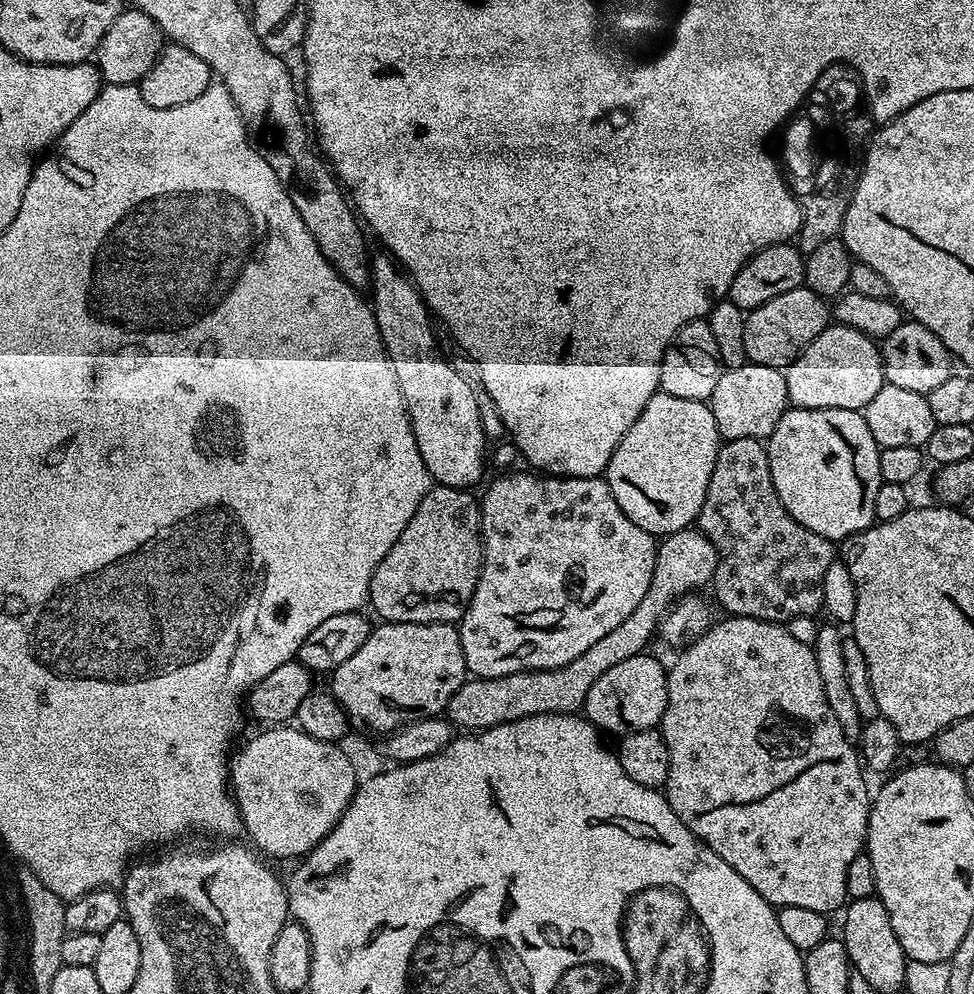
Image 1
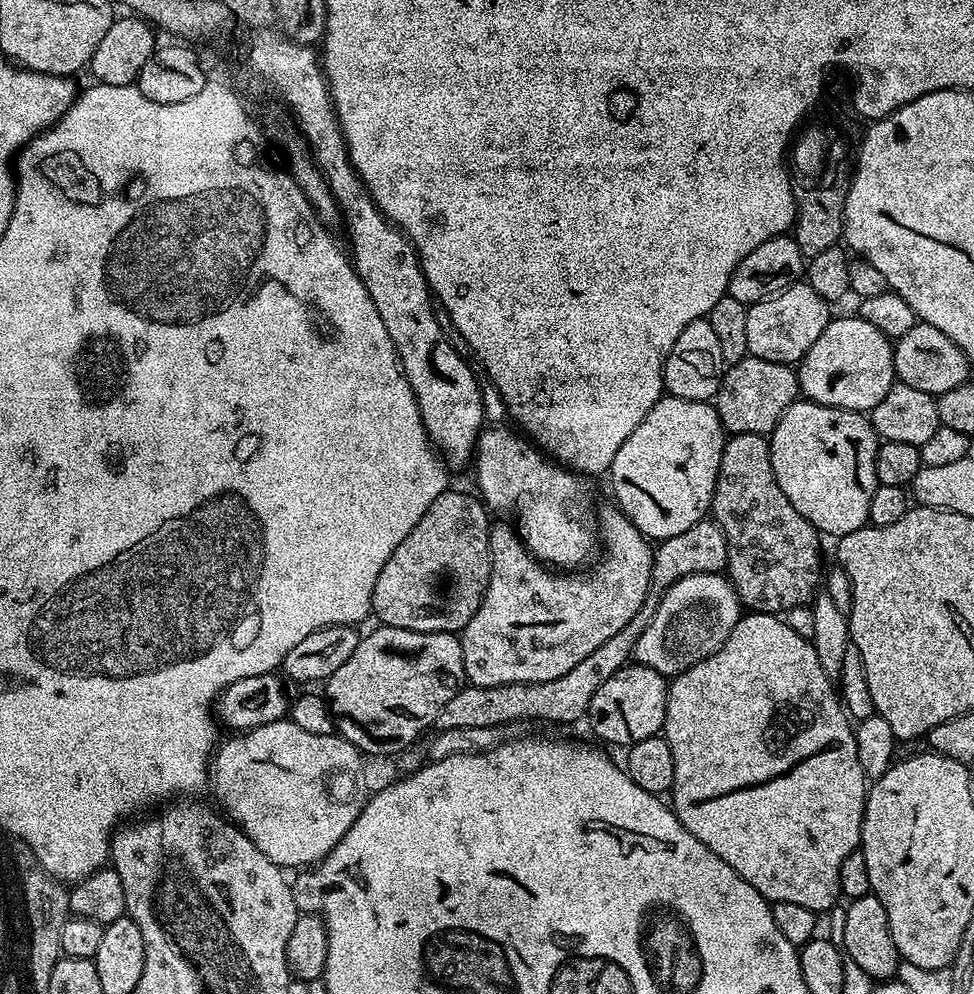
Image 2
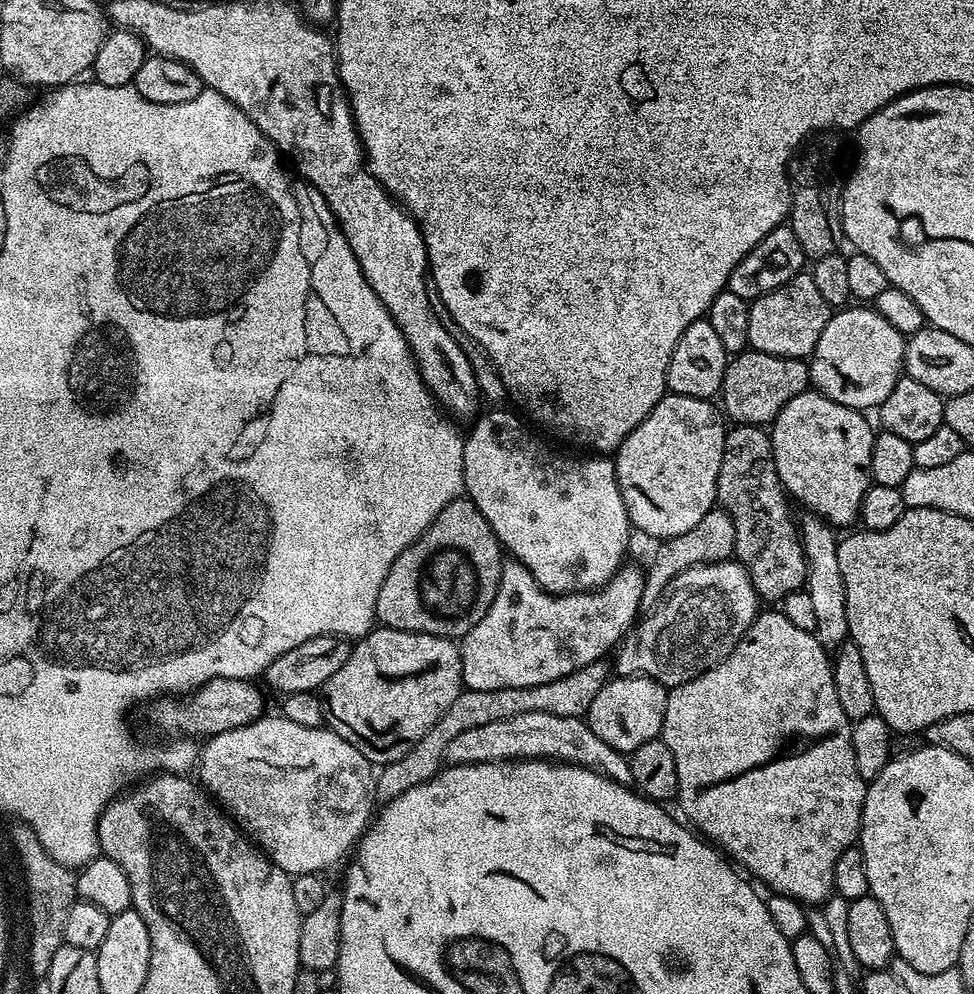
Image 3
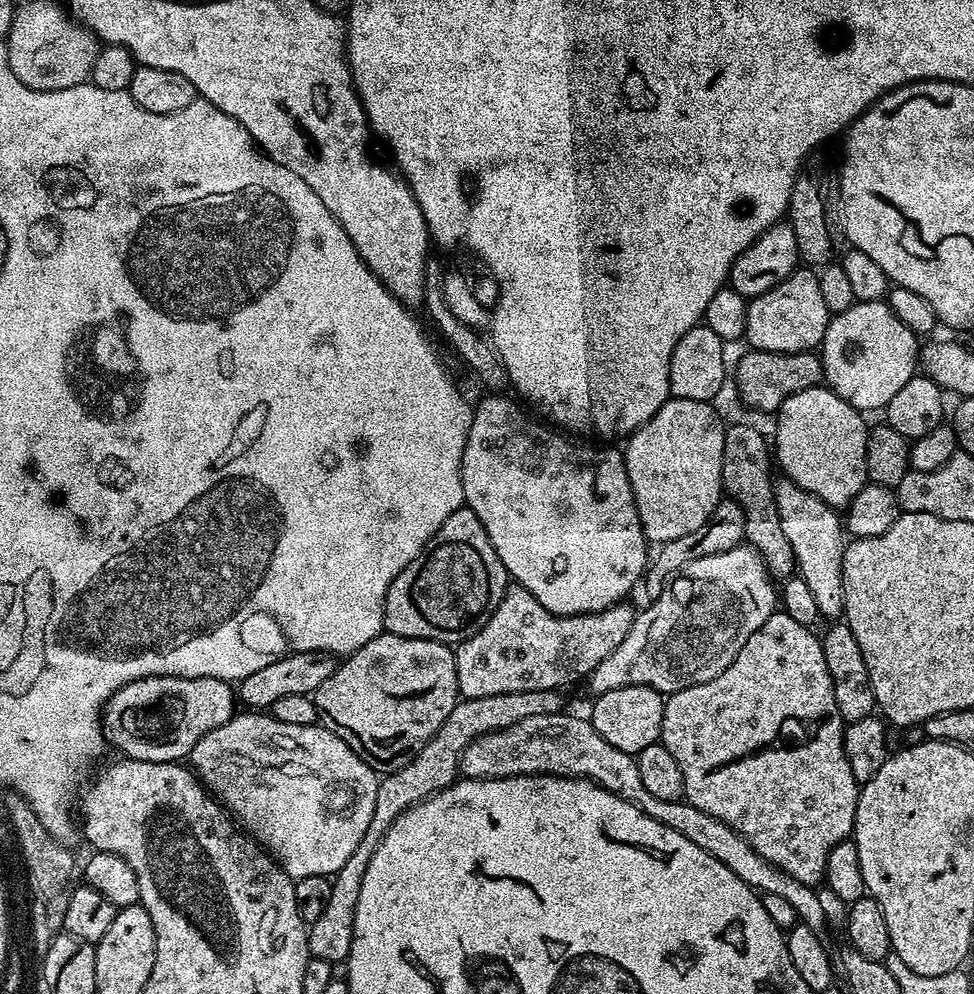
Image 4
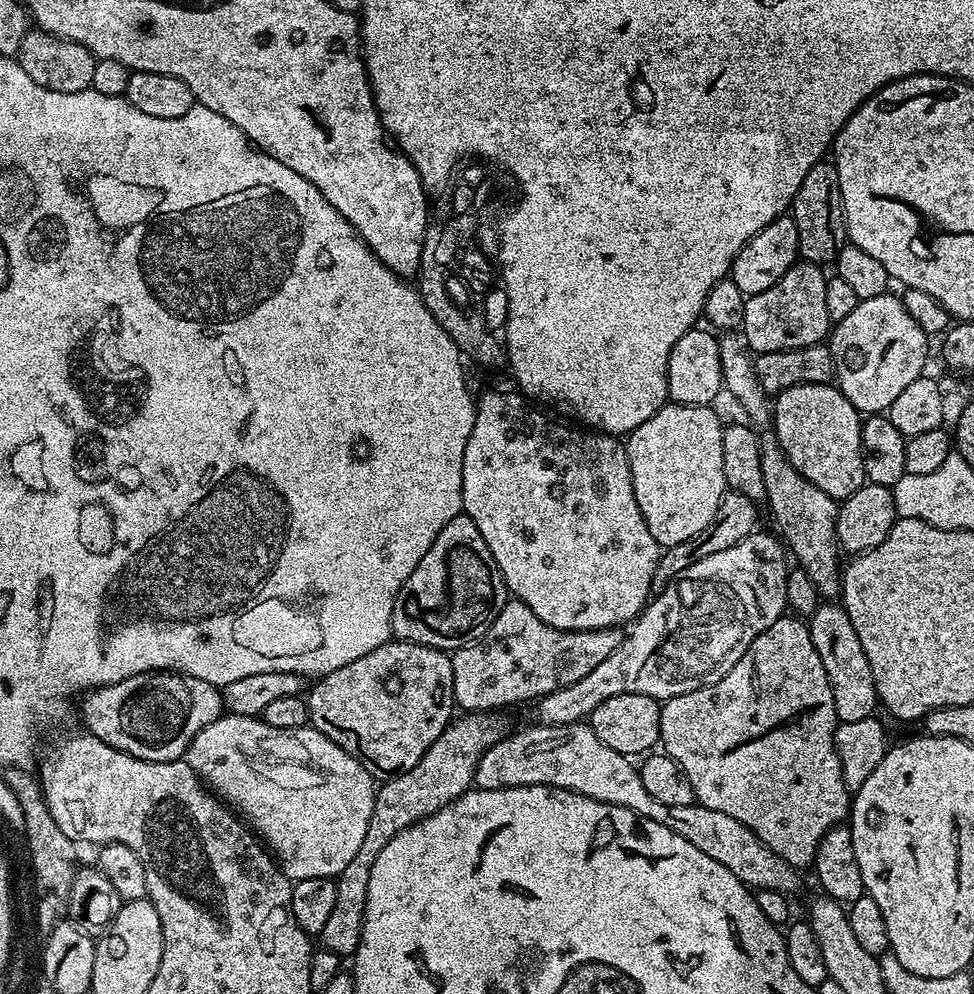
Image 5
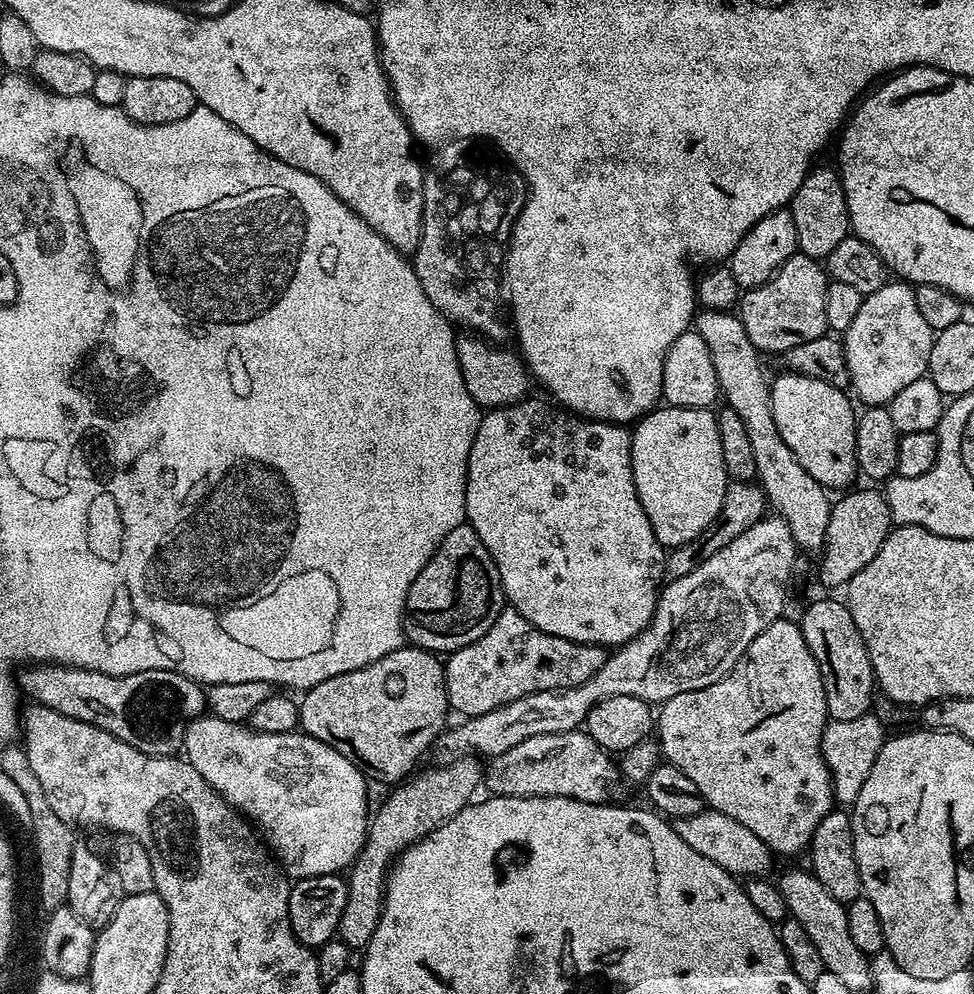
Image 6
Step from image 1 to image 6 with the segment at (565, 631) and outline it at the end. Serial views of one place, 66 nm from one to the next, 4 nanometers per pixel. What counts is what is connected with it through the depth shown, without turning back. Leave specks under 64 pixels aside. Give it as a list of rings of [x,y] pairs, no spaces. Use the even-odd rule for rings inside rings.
[[[508,606],[482,638],[447,657],[444,677],[448,706],[453,713],[461,712],[464,718],[490,714],[490,710],[535,692],[578,686],[598,674],[608,657],[609,653],[598,644],[570,642],[538,630]]]

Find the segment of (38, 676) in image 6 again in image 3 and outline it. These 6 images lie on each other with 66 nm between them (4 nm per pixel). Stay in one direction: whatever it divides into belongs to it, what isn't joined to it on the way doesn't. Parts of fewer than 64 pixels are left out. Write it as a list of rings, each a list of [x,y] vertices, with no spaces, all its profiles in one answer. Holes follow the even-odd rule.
[[[214,678],[183,698],[160,698],[149,703],[148,720],[168,736],[175,732],[185,732],[188,736],[202,736],[201,738],[222,734],[223,731],[246,726],[265,715],[265,689],[257,684],[251,679]]]

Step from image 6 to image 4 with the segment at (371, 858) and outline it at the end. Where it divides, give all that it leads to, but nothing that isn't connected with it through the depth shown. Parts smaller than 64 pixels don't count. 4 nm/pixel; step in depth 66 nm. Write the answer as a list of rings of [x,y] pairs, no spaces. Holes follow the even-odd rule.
[[[542,690],[541,692],[515,692],[514,694],[494,694],[490,698],[461,698],[456,701],[454,710],[450,710],[450,718],[442,722],[442,726],[418,750],[418,754],[402,770],[387,773],[377,786],[377,798],[374,803],[373,818],[366,834],[350,854],[346,864],[331,881],[330,902],[322,910],[317,920],[311,921],[308,928],[308,951],[317,960],[329,960],[334,966],[345,963],[350,954],[350,942],[354,938],[354,914],[358,906],[358,890],[362,886],[362,874],[366,874],[366,866],[370,866],[370,858],[374,850],[382,842],[386,830],[390,830],[393,822],[407,808],[421,804],[433,792],[440,792],[455,784],[460,770],[460,752],[466,750],[474,738],[499,728],[510,726],[514,722],[522,722],[522,718],[530,718],[538,714],[554,714],[565,707],[559,691]]]

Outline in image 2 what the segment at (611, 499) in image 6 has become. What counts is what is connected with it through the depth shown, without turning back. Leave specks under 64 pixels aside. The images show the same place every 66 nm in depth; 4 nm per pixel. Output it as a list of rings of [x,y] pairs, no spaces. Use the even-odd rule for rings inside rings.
[[[485,427],[476,442],[475,491],[479,499],[493,513],[513,512],[516,515],[514,524],[524,547],[541,564],[556,570],[580,570],[576,568],[582,567],[598,548],[597,529],[584,512],[588,508],[585,481],[549,459],[515,427],[508,427]]]

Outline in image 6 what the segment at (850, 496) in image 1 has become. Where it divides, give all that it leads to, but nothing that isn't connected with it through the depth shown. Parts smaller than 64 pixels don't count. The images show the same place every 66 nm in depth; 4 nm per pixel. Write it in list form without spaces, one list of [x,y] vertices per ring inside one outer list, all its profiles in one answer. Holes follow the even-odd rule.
[[[785,371],[783,375],[770,384],[774,426],[778,426],[778,434],[782,434],[786,446],[794,450],[794,458],[802,462],[802,470],[806,470],[814,482],[821,484],[825,490],[847,489],[851,485],[848,483],[858,476],[854,450],[858,412],[852,409],[849,393],[818,378],[801,376],[798,372]]]

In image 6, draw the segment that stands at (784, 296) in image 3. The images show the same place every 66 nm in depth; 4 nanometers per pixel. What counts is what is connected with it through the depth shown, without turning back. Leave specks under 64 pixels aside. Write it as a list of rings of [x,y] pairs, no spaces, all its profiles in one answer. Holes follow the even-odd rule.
[[[791,256],[775,276],[757,288],[747,289],[738,301],[738,315],[750,342],[761,354],[782,354],[810,338],[818,338],[829,331],[826,322],[826,290],[830,277],[825,265],[813,256]]]

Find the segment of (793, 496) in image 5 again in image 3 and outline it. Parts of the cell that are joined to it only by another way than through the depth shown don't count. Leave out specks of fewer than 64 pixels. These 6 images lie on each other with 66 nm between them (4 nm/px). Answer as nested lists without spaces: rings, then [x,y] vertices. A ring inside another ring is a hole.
[[[813,514],[799,517],[798,531],[808,563],[808,577],[804,579],[804,588],[810,594],[810,603],[814,605],[814,635],[825,650],[835,650],[849,639],[846,586],[842,582],[842,570],[838,566],[838,536],[832,533],[835,532],[833,525]]]

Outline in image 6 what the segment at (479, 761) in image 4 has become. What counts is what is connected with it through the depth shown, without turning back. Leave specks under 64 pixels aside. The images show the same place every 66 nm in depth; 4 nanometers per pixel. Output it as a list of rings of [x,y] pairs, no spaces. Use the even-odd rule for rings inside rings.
[[[584,730],[526,738],[526,742],[510,746],[506,754],[491,757],[487,764],[482,772],[483,787],[489,788],[487,791],[493,796],[514,798],[561,796],[587,804],[602,804],[615,797],[612,795],[616,792],[616,779],[619,781],[622,776],[617,761]],[[705,807],[704,811],[694,814],[690,818],[675,821],[674,827],[678,838],[682,838],[682,842],[686,842],[686,846],[690,846],[690,850],[702,854],[702,858],[710,858],[710,862],[722,866],[722,870],[729,872],[733,878],[741,878],[740,876],[764,878],[769,875],[768,871],[772,868],[774,853],[771,848],[766,846],[766,842],[762,842],[762,838],[758,838],[758,834],[754,834],[754,830],[750,830],[750,826],[742,826],[742,822],[734,822],[734,818],[713,808]]]

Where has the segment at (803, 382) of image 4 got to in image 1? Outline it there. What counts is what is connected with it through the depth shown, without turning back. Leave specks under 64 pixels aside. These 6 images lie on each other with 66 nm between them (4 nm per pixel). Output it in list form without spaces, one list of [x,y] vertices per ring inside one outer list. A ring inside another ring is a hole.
[[[751,362],[721,371],[710,401],[714,422],[724,440],[754,438],[763,441],[774,430],[774,426],[778,426],[778,418],[782,418],[789,406],[784,372],[774,366]]]

